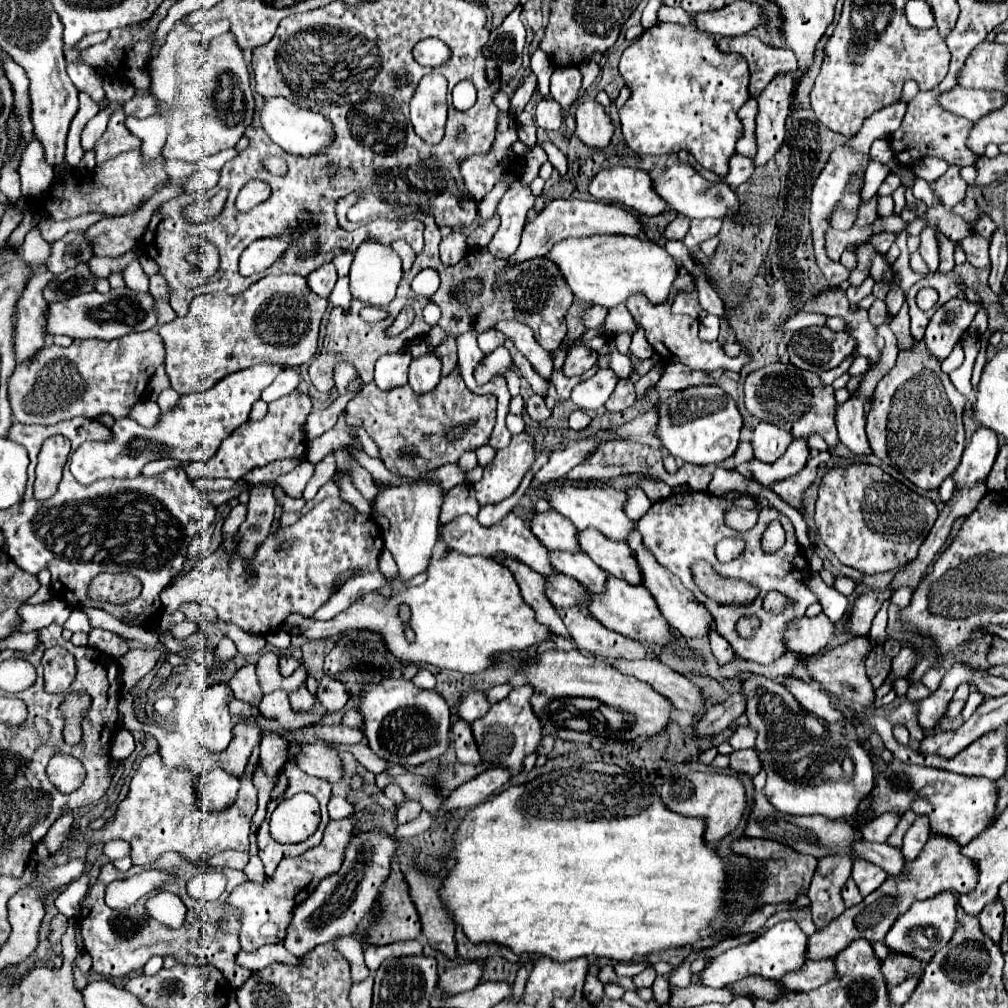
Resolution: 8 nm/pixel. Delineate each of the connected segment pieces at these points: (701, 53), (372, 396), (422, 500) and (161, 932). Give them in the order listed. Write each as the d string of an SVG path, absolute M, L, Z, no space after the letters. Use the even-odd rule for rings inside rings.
M657 23L631 43L619 61L619 73L631 89L631 97L621 107L621 131L625 143L639 155L673 155L681 149L689 151L695 161L719 177L727 177L729 161L735 155L735 143L743 137L743 123L737 111L749 99L749 65L743 55L723 53L715 45L715 37L697 31L693 25Z
M457 369L425 395L413 393L409 385L381 391L371 381L363 383L347 403L347 425L351 429L363 427L367 431L377 443L381 459L391 473L419 479L429 469L457 463L465 451L475 451L489 441L495 425L495 399L493 395L471 393ZM451 429L463 429L465 433L451 437Z
M417 481L415 485L391 487L387 491L381 491L373 499L373 507L385 517L389 517L389 531L383 535L384 547L391 551L403 583L407 583L417 573L429 567L433 545L437 543L441 503L443 503L443 489L439 485L427 485L421 481Z
M107 863L101 869L97 883L87 891L87 895L81 903L79 925L81 925L85 951L93 957L93 971L103 975L103 977L125 977L133 971L139 971L149 961L149 957L153 957L153 955L161 955L161 957L173 955L173 957L177 957L179 963L185 963L185 965L213 963L227 977L231 987L239 989L241 983L245 983L245 979L251 975L251 971L235 965L235 953L239 951L239 943L235 949L235 927L233 929L229 927L229 941L217 941L215 937L221 937L221 933L217 931L217 927L213 923L209 923L207 907L201 901L187 895L187 883L181 881L181 873L179 873L179 879L175 885L163 887L167 891L177 893L187 907L187 917L179 929L169 929L167 925L161 925L153 917L149 917L145 911L145 901L135 903L135 907L131 907L129 911L123 911L123 913L113 911L105 905L103 895L105 895L105 887L109 885L109 881L127 879L135 873L141 873L143 869L147 869L147 867L135 867L133 865L131 871L123 873L123 871L117 871L111 863Z

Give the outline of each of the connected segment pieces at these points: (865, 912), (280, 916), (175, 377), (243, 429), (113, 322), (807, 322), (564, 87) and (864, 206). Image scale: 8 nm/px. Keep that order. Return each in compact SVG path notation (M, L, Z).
M931 835L921 855L913 861L907 861L905 869L909 871L909 875L897 875L897 877L889 875L885 883L871 895L867 895L861 903L845 909L839 919L835 919L831 925L809 937L807 959L835 957L853 939L859 937L867 941L883 941L889 927L893 927L897 917L903 915L915 901L929 899L945 889L955 889L957 893L969 893L973 891L973 887L977 887L977 865L973 865L967 855L961 855L961 845L955 839L947 839L945 835Z
M351 817L341 821L329 821L321 843L305 851L301 857L283 859L275 875L269 877L265 885L247 881L245 885L239 885L231 891L229 905L241 909L241 933L239 933L241 949L253 951L265 943L281 943L285 939L285 929L289 925L295 905L299 905L307 895L311 895L323 877L335 873L341 867L345 857L345 847L353 837L353 829L355 821L351 821Z
M267 275L253 283L241 295L227 295L223 291L199 295L191 301L189 313L181 319L177 317L171 323L159 325L159 335L165 343L165 371L171 381L171 387L179 395L207 391L219 379L239 369L247 369L255 363L283 363L285 367L299 367L313 359L317 353L319 325L327 311L329 301L313 293L303 275Z
M293 391L291 395L269 403L269 411L261 421L243 423L233 435L229 435L229 439L221 443L217 455L205 463L203 475L209 479L219 479L219 477L241 479L247 471L251 471L257 465L267 465L283 457L303 457L307 439L303 437L301 427L309 413L311 413L311 399L301 391Z
M127 287L115 291L111 289L109 293L83 293L77 297L69 297L65 301L49 303L45 311L45 333L47 337L55 335L69 335L73 339L115 339L123 337L131 331L149 331L157 327L157 317L153 311L153 297L139 295Z
M801 311L791 319L785 321L782 327L788 333L796 333L797 331L810 326L823 326L825 325L825 322L826 317L824 315Z
M577 67L571 69L555 69L551 75L551 97L563 107L569 109L581 89L583 75Z
M879 195L871 197L869 201L865 201L865 199L861 197L861 203L859 203L859 207L857 207L857 217L855 217L855 225L857 225L857 227L873 225L873 221L879 217L879 213L877 213L877 199L879 199Z

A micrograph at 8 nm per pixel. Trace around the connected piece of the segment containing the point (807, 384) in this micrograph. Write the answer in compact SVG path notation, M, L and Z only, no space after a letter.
M777 361L765 365L749 373L745 379L745 407L755 419L785 427L785 431L803 439L817 433L827 441L829 449L839 441L833 419L835 405L835 391L831 385L825 387L817 375L805 369L791 367L791 363Z

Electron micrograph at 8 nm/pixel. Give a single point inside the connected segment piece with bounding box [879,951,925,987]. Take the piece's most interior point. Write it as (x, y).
(895, 967)

